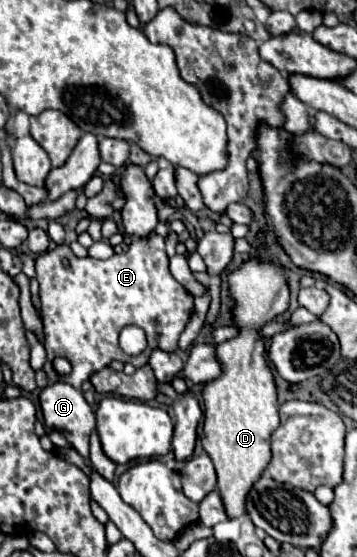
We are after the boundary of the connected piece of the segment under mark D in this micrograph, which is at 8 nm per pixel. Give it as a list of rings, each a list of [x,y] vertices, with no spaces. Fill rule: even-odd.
[[[257,231],[255,255],[229,273],[233,327],[237,327],[237,335],[215,345],[215,359],[221,365],[221,375],[203,387],[205,420],[200,440],[215,465],[217,489],[221,491],[229,517],[245,513],[245,497],[271,459],[269,437],[279,425],[277,385],[267,359],[261,329],[289,309],[289,279],[281,263],[267,255],[269,245],[265,237],[267,231]]]

